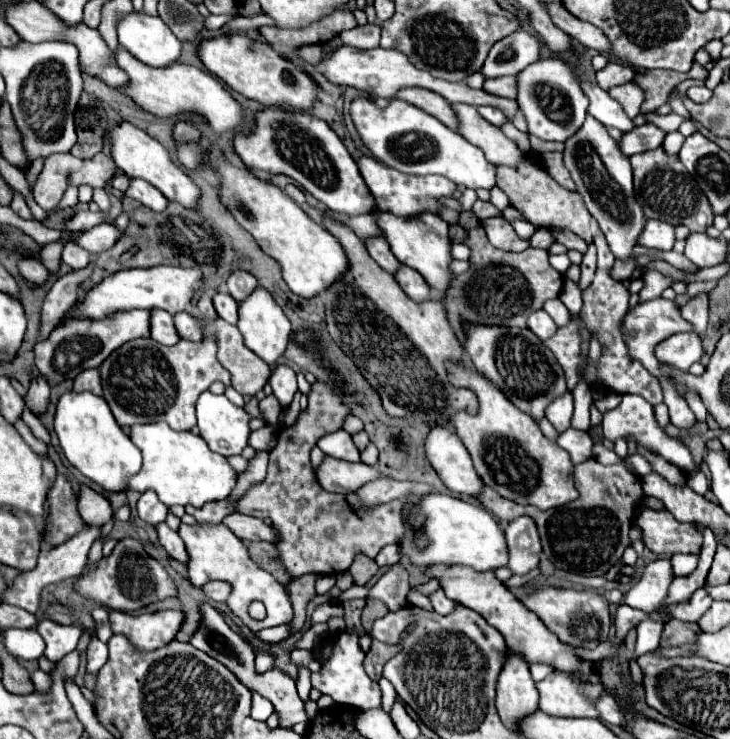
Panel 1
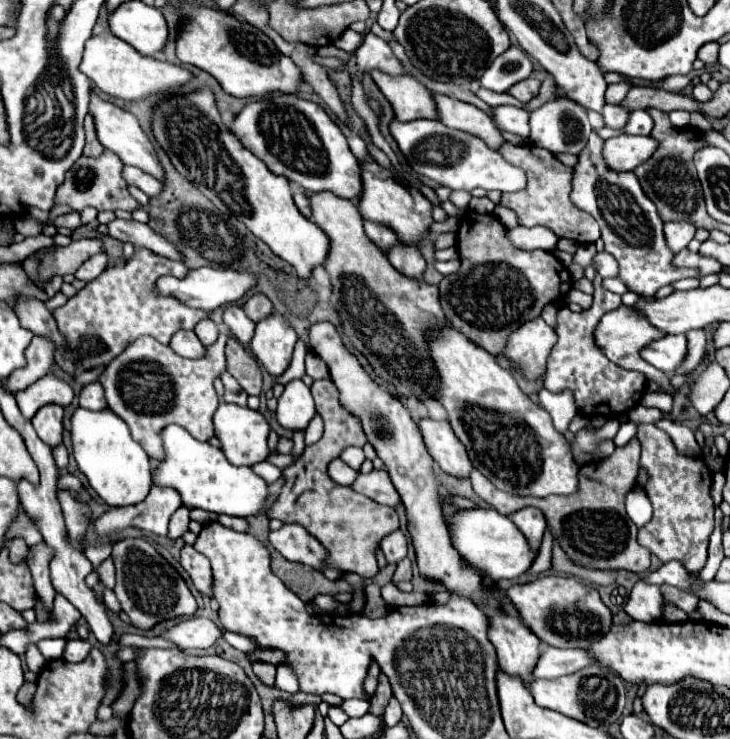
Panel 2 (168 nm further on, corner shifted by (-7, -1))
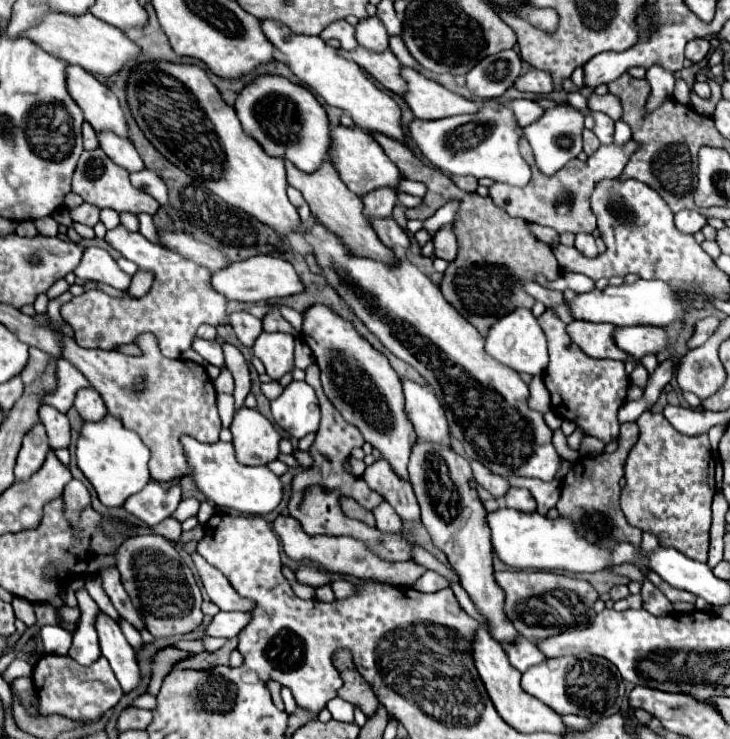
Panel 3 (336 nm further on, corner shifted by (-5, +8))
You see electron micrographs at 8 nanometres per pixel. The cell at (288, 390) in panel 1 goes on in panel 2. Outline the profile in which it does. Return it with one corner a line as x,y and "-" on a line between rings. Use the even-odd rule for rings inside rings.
293,380
285,386
283,396
279,398
279,406
275,410
277,422
291,432
305,430
315,416
315,404
309,388
301,380

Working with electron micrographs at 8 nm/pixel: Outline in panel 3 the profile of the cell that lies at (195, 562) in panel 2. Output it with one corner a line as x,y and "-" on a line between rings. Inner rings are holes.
197,551
191,553
191,559
199,571
199,577
203,581
203,587
205,587
209,599
221,611
249,611
249,609
253,609
253,601
239,597
237,591
227,581
227,577
219,569
209,565

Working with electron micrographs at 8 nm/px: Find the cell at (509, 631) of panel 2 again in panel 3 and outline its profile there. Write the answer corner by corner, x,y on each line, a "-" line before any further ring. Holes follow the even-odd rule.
417,441
409,459
409,475
421,507
421,521
425,529
429,531
435,547
447,555
453,571
459,575
461,587
469,593
473,605
485,617
491,637
499,643
517,641
519,631
511,625
511,621
507,621
503,609
505,595
495,581
489,527
485,523
487,511
477,497
469,461
465,457
459,457
451,447

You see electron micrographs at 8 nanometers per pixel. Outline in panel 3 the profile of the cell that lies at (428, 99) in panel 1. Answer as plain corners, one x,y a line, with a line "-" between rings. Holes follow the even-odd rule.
357,47
355,51
347,53
343,51
343,57
355,61
359,67
367,69
385,89
403,95
405,93
405,81
401,77
401,63
397,61
397,57
387,49
383,53
373,53
369,49

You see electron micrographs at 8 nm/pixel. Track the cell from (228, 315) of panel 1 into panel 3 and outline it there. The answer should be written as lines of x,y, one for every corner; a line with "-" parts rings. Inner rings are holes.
237,311
237,313
231,313
229,315
231,319
231,327
235,329
235,335
239,337
239,341
245,345
245,347
251,347
255,343
255,339
259,337
259,333
263,331
261,327
261,321
247,313
247,311

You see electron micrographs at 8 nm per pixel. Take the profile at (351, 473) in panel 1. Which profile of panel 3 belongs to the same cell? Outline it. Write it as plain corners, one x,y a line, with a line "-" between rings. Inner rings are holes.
385,459
369,465
363,473
363,479
373,491
387,499
387,503
397,511
403,521
421,521
413,487
405,481
399,481
399,477
393,473

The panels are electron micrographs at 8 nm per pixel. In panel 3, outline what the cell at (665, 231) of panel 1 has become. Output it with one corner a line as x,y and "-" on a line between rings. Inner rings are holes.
679,211
675,213
675,227
681,231
681,233
697,233
703,225
707,223
707,219
697,213
697,211

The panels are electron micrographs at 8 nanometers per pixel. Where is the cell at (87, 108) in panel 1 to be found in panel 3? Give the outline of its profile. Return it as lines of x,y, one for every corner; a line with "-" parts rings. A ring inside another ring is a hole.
87,121
83,123
83,145
85,145
85,149
95,149
95,147
99,147
97,133
91,129
91,125
87,125

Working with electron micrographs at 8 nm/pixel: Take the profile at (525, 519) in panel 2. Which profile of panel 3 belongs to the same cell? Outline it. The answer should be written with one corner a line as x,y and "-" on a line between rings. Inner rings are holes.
511,487
507,491
505,505
511,509
517,509
517,511
523,511
523,513
535,513
535,509
537,509
533,495
527,489
517,489
517,487

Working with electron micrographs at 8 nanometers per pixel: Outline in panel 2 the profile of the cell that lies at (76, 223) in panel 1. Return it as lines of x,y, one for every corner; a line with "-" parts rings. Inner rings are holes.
113,220
109,224
109,234
121,242
131,242
135,246
143,246
149,248
151,252
169,258
169,260
179,260
183,262
183,254
177,250
177,246
173,242
169,242
165,236
157,234
155,230
151,230
147,224
139,224
135,220
127,222
127,220

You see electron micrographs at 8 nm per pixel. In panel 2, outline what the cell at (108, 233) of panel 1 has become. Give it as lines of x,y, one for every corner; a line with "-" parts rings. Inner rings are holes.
75,240
65,248
55,246
51,252
39,256
39,284
45,286
53,276
75,274
87,258
101,250
101,240

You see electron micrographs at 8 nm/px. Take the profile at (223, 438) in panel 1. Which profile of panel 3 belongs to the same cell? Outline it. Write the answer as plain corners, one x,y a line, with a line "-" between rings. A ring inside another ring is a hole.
235,409
229,429
233,433
233,447
239,463
267,465
277,459
281,435
257,409

